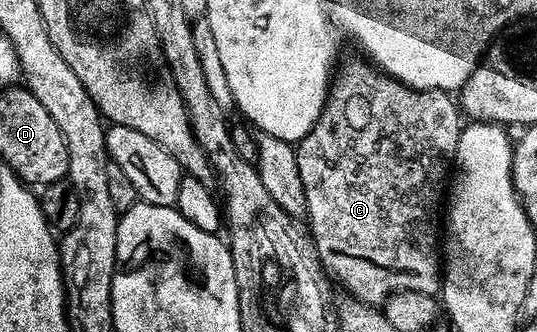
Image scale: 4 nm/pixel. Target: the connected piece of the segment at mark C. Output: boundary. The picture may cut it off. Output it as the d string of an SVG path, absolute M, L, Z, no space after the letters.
M343 59L337 65L330 81L330 90L326 93L326 105L316 122L316 126L312 126L309 134L303 140L297 141L296 144L296 161L300 168L300 177L307 198L305 219L310 220L308 232L314 239L317 259L323 269L326 267L350 291L347 293L353 299L368 305L382 306L391 295L402 291L437 293L442 287L444 271L443 265L440 263L440 209L444 204L444 189L447 187L448 177L452 172L452 161L464 127L463 113L451 93L438 92L437 90L417 92L414 88L392 78L381 68L374 67L365 59L345 60Z

